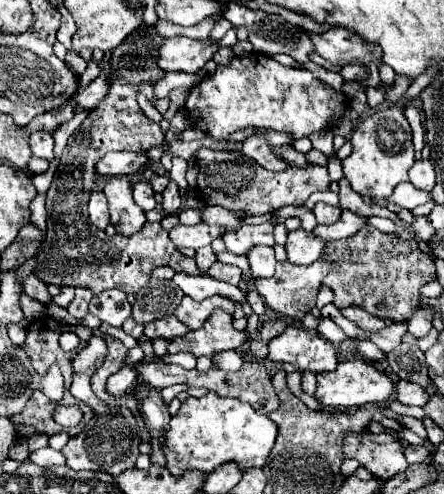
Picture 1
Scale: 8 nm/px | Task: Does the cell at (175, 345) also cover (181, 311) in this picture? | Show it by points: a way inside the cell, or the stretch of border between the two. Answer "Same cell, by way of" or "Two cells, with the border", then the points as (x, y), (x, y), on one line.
Two cells, with the border (190, 330), (196, 331), (199, 327), (202, 327), (205, 321), (217, 309), (222, 309), (233, 316)

